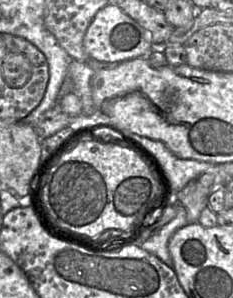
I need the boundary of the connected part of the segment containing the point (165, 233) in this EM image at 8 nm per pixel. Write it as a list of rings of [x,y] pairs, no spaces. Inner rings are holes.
[[[179,203],[179,210],[175,217],[167,223],[159,232],[149,237],[139,246],[145,251],[155,255],[169,267],[173,267],[173,260],[168,250],[168,242],[171,236],[181,227],[187,225],[186,209]]]

